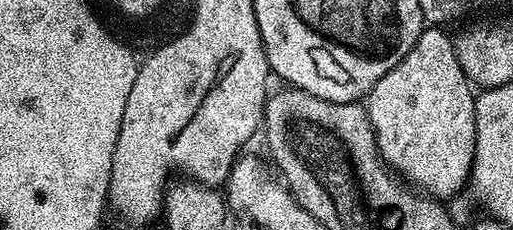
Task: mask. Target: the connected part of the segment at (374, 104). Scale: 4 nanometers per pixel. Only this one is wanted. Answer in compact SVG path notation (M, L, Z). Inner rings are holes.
M426 28L423 29L422 35L416 40L416 44L404 56L404 60L400 60L400 64L396 64L396 68L392 68L380 80L376 80L376 84L370 89L368 97L365 99L366 115L370 117L370 123L374 129L374 135L378 141L378 152L382 155L383 162L394 171L395 174L401 176L405 181L409 182L415 188L421 188L431 198L439 200L450 200L455 196L463 193L464 187L471 181L471 170L473 168L473 152L476 144L476 120L474 119L474 102L475 91L472 89L472 83L467 78L464 68L460 68L460 60L456 56L456 48L454 47L454 38L446 35L447 31L442 28Z

